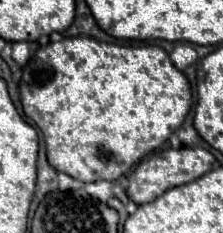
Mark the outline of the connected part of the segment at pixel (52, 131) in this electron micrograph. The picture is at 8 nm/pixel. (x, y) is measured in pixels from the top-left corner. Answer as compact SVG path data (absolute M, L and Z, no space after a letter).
M64 37L58 43L50 43L42 49L38 49L36 57L32 57L28 61L28 65L22 71L22 81L20 81L20 95L22 95L22 107L24 113L42 129L44 133L44 141L46 141L46 153L48 153L48 161L56 171L62 171L78 181L90 183L90 181L98 181L98 179L106 179L106 181L116 181L122 175L126 175L140 159L144 159L150 151L158 149L164 141L168 141L168 137L182 125L186 113L190 111L192 105L192 93L190 93L190 83L186 79L186 75L182 71L176 69L176 65L170 61L168 53L158 47L158 45L114 45L114 43L104 43L104 41L96 41L96 39L88 39L88 37Z

